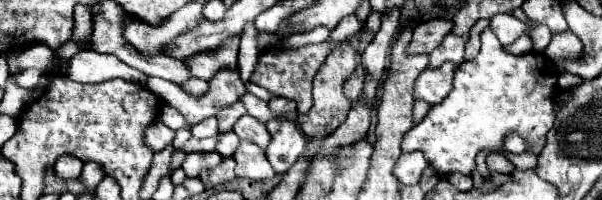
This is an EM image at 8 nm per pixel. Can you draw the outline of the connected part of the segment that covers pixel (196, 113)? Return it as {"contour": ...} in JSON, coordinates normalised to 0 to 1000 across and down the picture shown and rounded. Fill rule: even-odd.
{"contour":[[[370,345],[370,365],[360,365],[360,375],[347,405],[347,455],[344,455],[341,475],[331,475],[331,485],[324,485],[324,475],[311,475],[307,455],[301,455],[297,425],[287,425],[287,415],[277,415],[277,405],[271,405],[271,395],[257,395],[257,385],[248,385],[244,435],[248,435],[257,475],[264,475],[271,505],[277,505],[284,535],[291,535],[291,545],[307,585],[307,605],[311,605],[311,635],[307,635],[307,645],[291,655],[291,695],[287,695],[291,745],[297,745],[297,735],[314,695],[314,675],[317,675],[317,635],[321,635],[321,625],[334,615],[334,605],[344,595],[344,585],[357,585],[364,545],[370,545],[370,535],[377,535],[377,525],[387,525],[387,515],[397,505],[400,475],[407,465],[407,415],[400,405],[394,345],[387,345],[387,355],[374,355],[374,345]]]}

